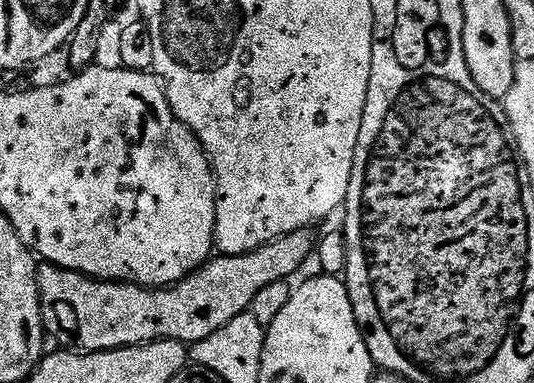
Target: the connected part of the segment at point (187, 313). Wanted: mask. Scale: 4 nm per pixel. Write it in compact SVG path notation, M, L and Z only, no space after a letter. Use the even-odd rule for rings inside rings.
M306 228L296 230L290 234L284 234L281 238L275 238L272 242L264 242L259 248L255 248L246 254L221 254L220 256L210 257L208 262L203 263L193 274L188 274L182 282L176 282L173 286L159 286L150 288L148 286L136 286L134 282L102 282L99 278L89 278L85 274L80 274L74 270L65 270L62 266L52 266L47 261L42 261L37 268L37 287L39 288L39 300L41 301L41 319L45 325L46 335L57 342L62 342L62 347L72 348L77 352L100 352L103 350L122 350L124 346L146 346L148 342L183 342L192 344L199 340L207 340L211 332L219 332L223 324L235 320L235 316L246 313L252 307L255 296L267 288L267 284L275 284L292 279L292 274L304 264L305 261L312 259L315 254L315 234L314 231Z

